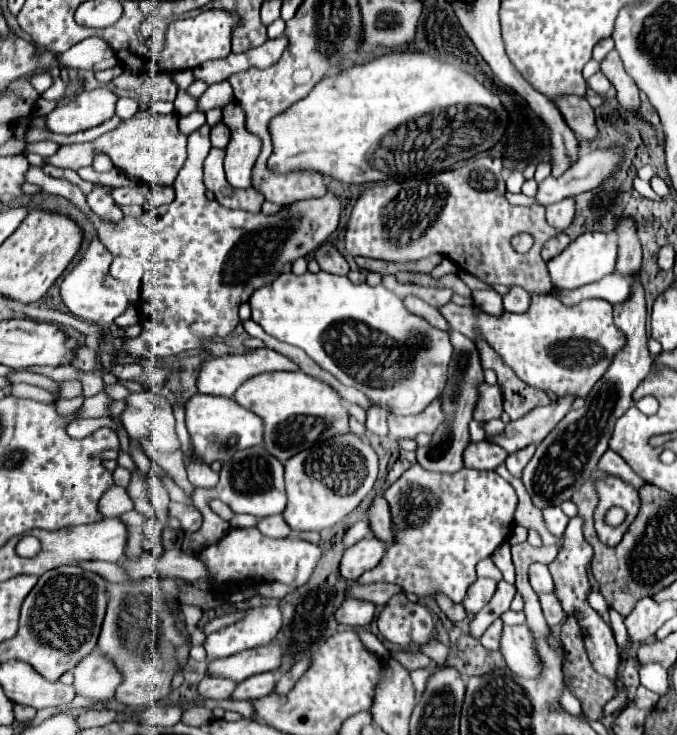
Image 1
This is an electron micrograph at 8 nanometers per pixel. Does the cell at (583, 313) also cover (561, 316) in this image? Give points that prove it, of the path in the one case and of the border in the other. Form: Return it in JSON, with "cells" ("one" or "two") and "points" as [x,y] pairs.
{"cells":"one","points":[[574,319]]}

